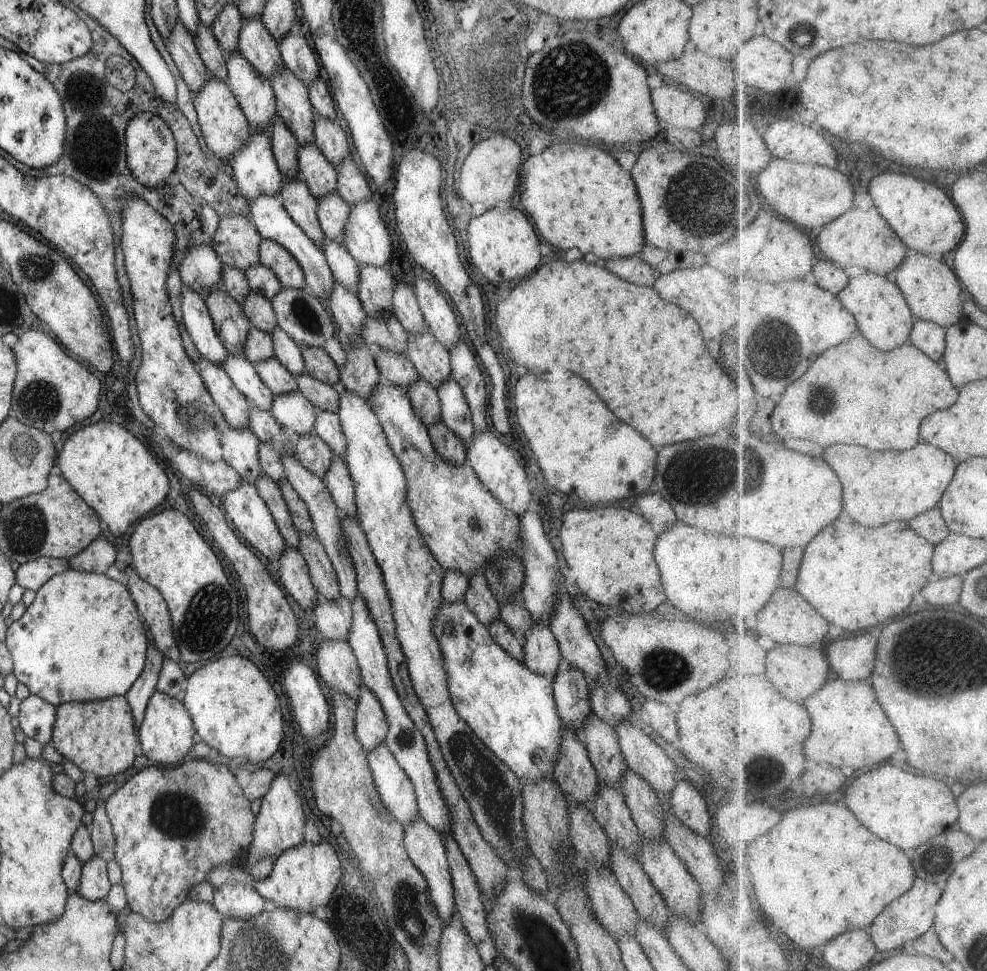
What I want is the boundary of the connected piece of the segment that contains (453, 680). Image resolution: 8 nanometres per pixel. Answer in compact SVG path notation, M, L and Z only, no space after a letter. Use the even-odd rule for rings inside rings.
M462 599L456 603L443 603L436 615L433 617L432 633L436 638L441 652L443 653L443 668L446 672L448 693L451 697L456 713L460 716L461 720L474 732L474 735L491 751L501 762L506 764L507 768L510 768L514 775L520 781L539 781L544 777L550 777L553 773L553 767L555 766L556 754L559 752L561 742L561 732L564 730L563 721L558 715L555 708L555 701L553 698L552 680L544 675L539 675L536 672L530 671L523 663L515 660L510 654L501 648L489 634L489 629L480 623L480 620L476 617L474 612L469 610L469 607L463 602Z

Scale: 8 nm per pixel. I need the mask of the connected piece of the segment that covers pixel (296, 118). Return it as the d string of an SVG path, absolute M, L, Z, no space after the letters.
M286 66L269 81L276 100L277 115L292 130L298 146L314 144L316 114L309 99L309 90L292 76Z

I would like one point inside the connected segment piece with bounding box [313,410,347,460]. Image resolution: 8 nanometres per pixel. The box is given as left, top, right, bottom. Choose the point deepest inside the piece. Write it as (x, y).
(327, 426)

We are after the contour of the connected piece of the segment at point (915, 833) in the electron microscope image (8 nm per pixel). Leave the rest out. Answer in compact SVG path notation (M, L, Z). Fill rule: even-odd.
M892 764L858 773L846 788L850 808L864 820L867 828L910 854L960 820L959 798L948 786L948 780L942 782L938 778L920 776L904 768L894 768Z

